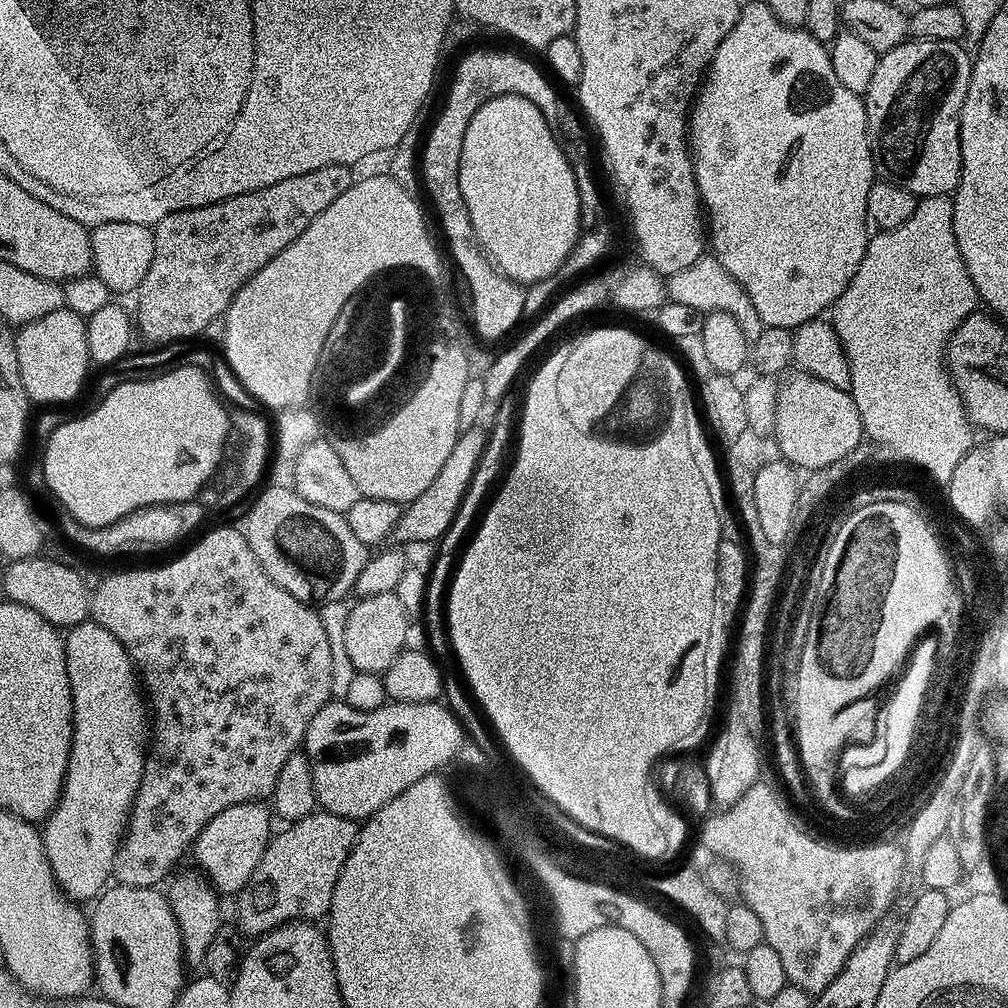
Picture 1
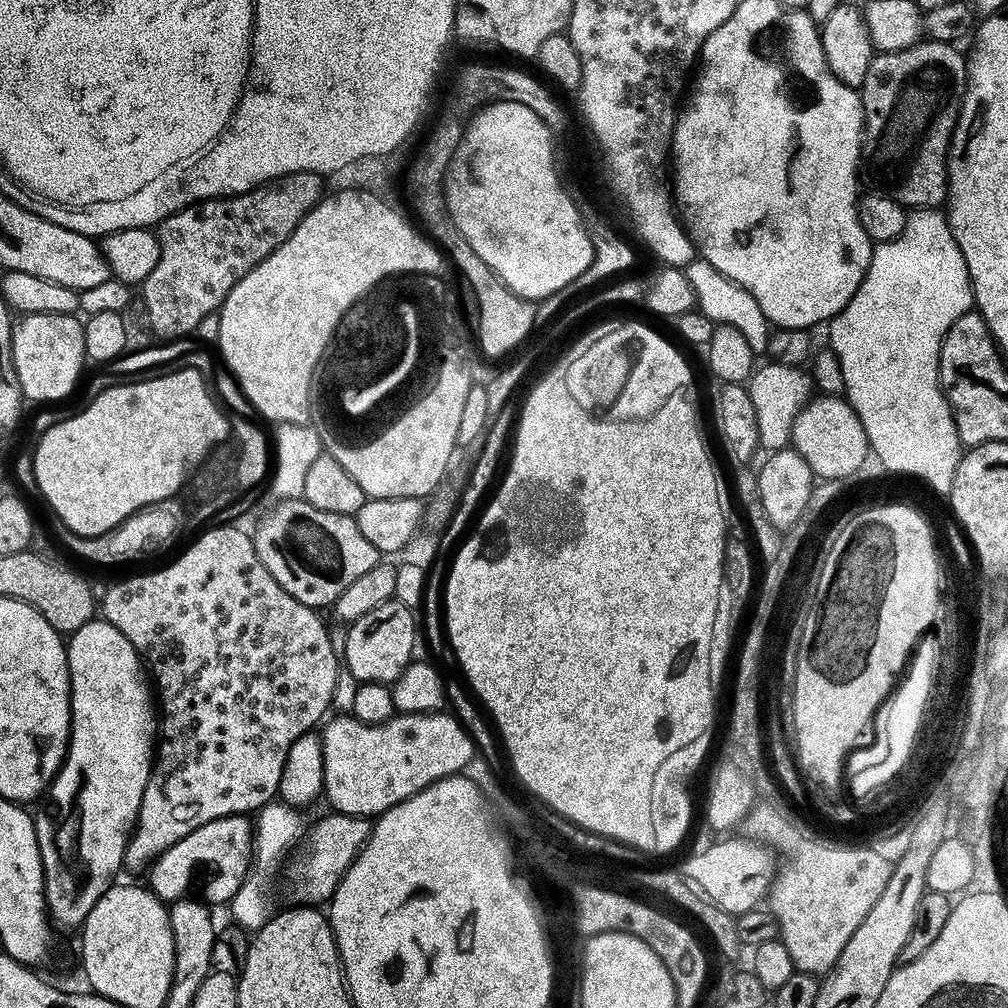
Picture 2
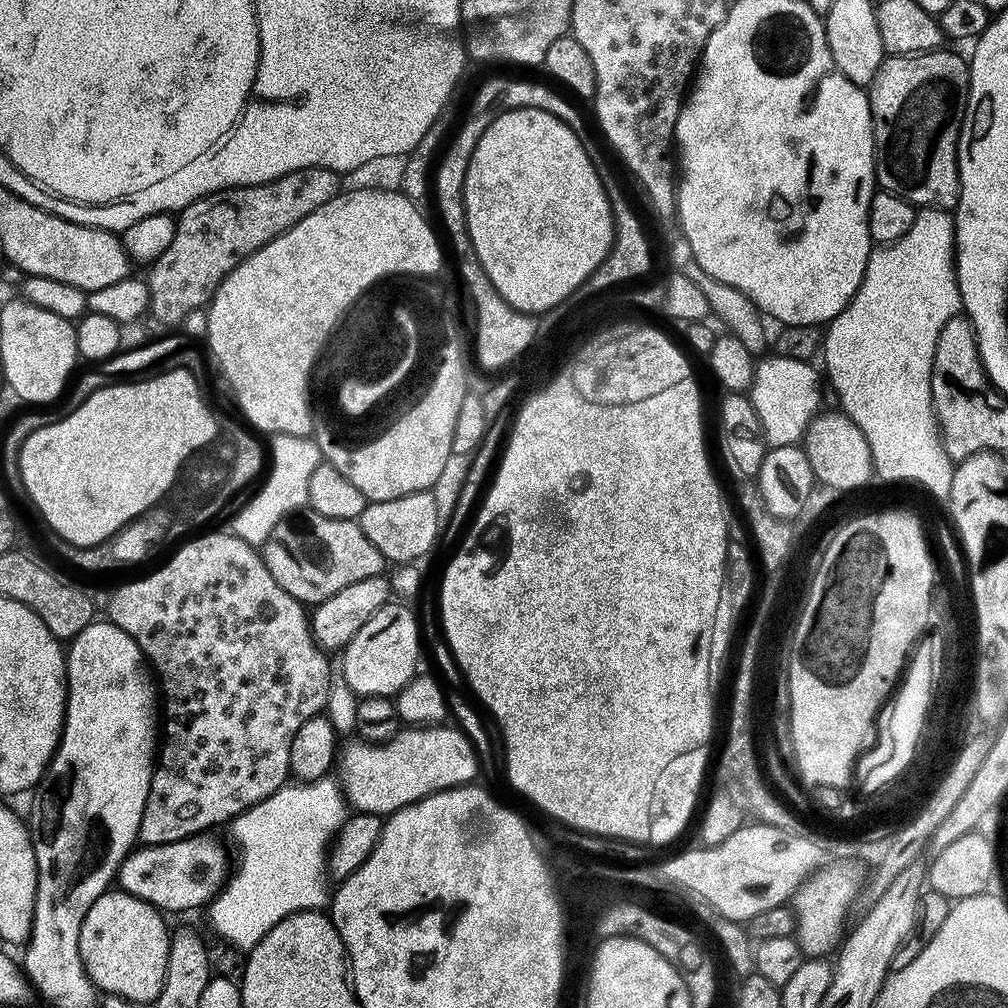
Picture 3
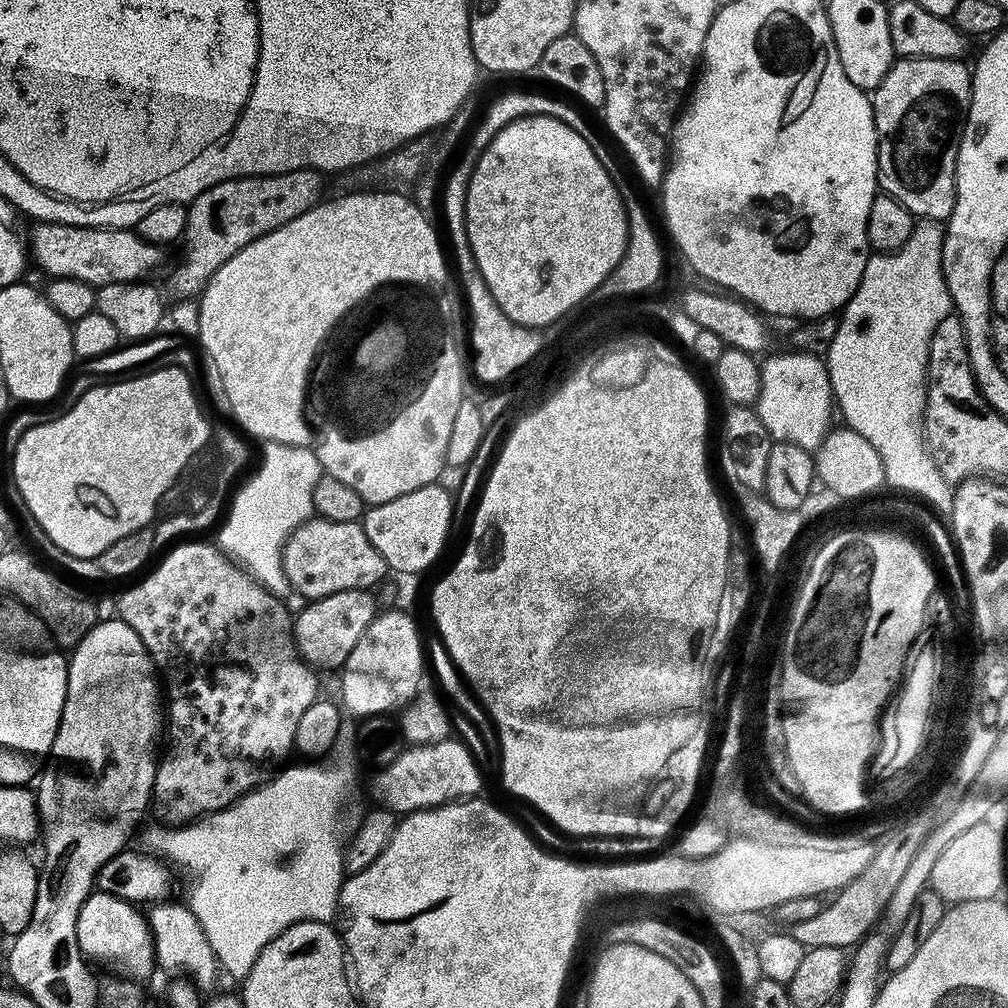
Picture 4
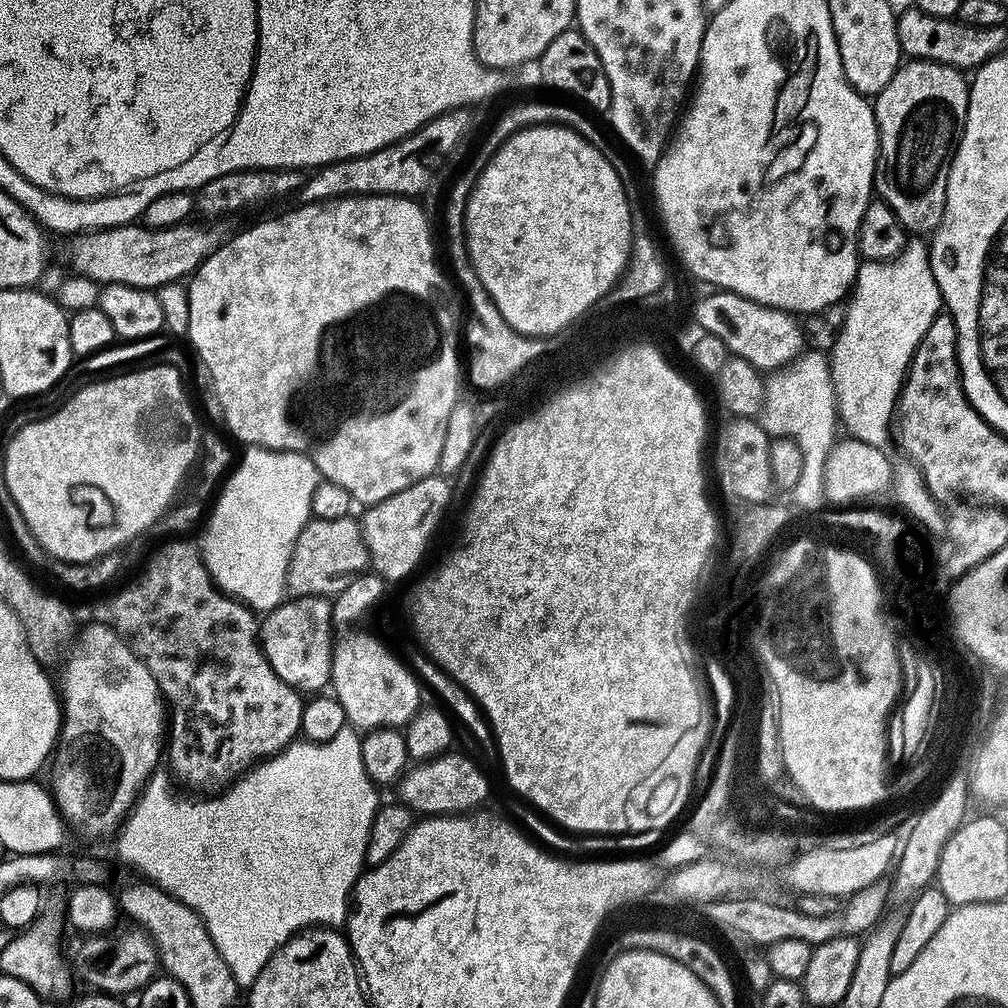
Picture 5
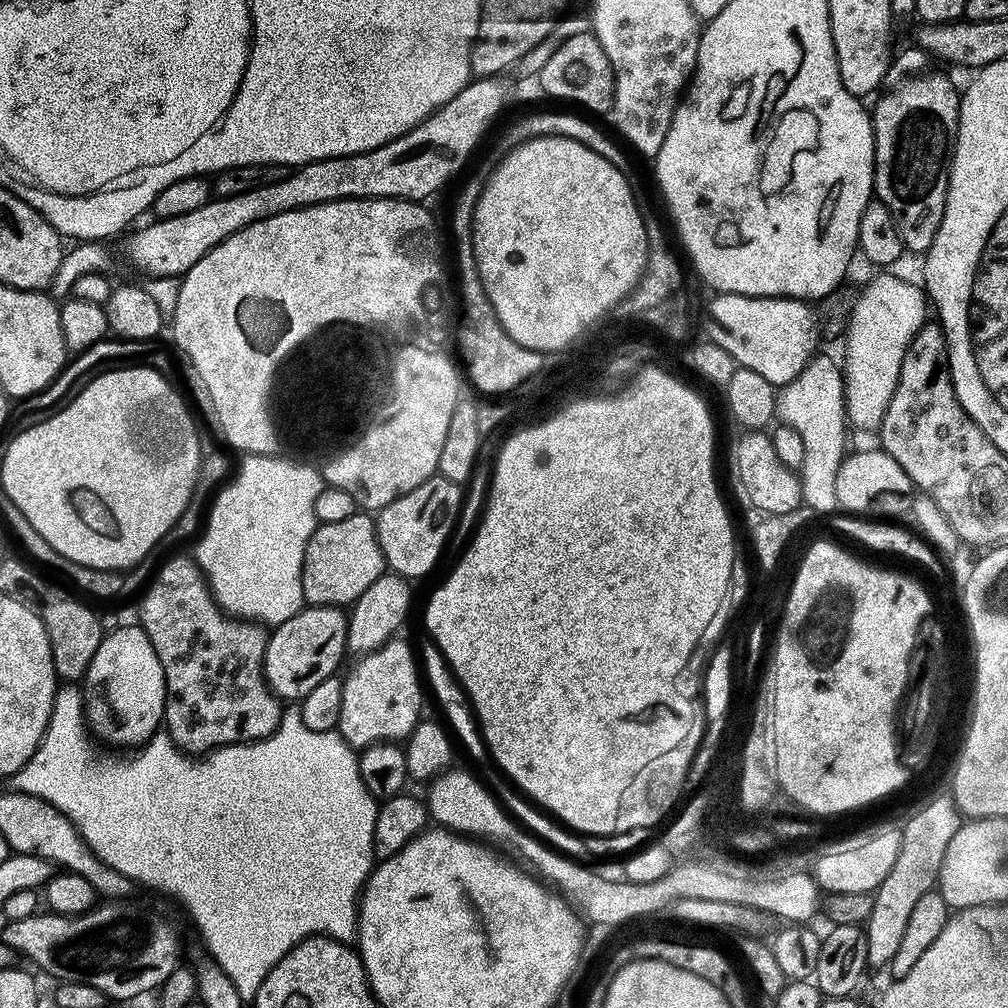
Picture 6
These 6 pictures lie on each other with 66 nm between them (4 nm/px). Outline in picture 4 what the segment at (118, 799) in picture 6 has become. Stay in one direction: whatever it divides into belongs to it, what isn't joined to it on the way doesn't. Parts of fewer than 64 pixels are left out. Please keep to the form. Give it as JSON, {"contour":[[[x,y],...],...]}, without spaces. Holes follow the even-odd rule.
{"contour":[[[343,715],[328,755],[315,762],[300,762],[304,764],[296,764],[285,772],[277,771],[270,782],[247,792],[235,804],[183,826],[143,829],[143,847],[184,875],[188,883],[186,904],[201,923],[225,973],[237,978],[247,976],[261,950],[291,924],[303,920],[328,922],[337,915],[340,888],[346,879],[344,856],[362,819],[360,792],[356,789],[357,725],[351,715]]]}

